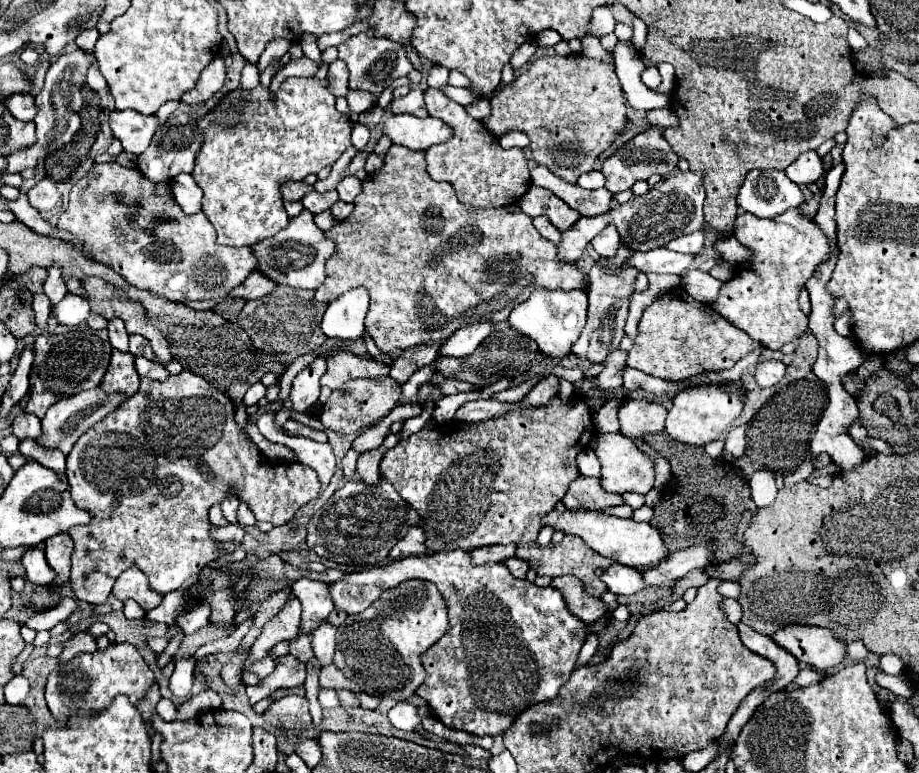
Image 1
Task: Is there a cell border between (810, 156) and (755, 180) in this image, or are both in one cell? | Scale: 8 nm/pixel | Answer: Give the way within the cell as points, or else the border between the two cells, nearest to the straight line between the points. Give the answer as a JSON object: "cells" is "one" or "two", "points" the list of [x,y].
{"cells":"two","points":[[785,170],[786,175],[792,181],[794,181],[794,183],[797,183],[799,185]]}

